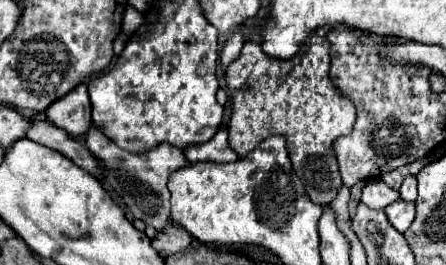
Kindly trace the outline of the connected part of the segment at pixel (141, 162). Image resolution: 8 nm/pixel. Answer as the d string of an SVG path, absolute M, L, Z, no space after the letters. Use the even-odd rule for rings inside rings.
M91 126L85 134L85 144L97 156L105 166L105 184L113 188L127 208L133 212L135 218L145 220L147 226L153 226L155 230L163 230L169 220L169 190L167 190L167 178L173 170L179 170L187 164L185 154L169 144L157 144L155 148L147 152L129 152L119 148L111 138L103 134L99 126Z

